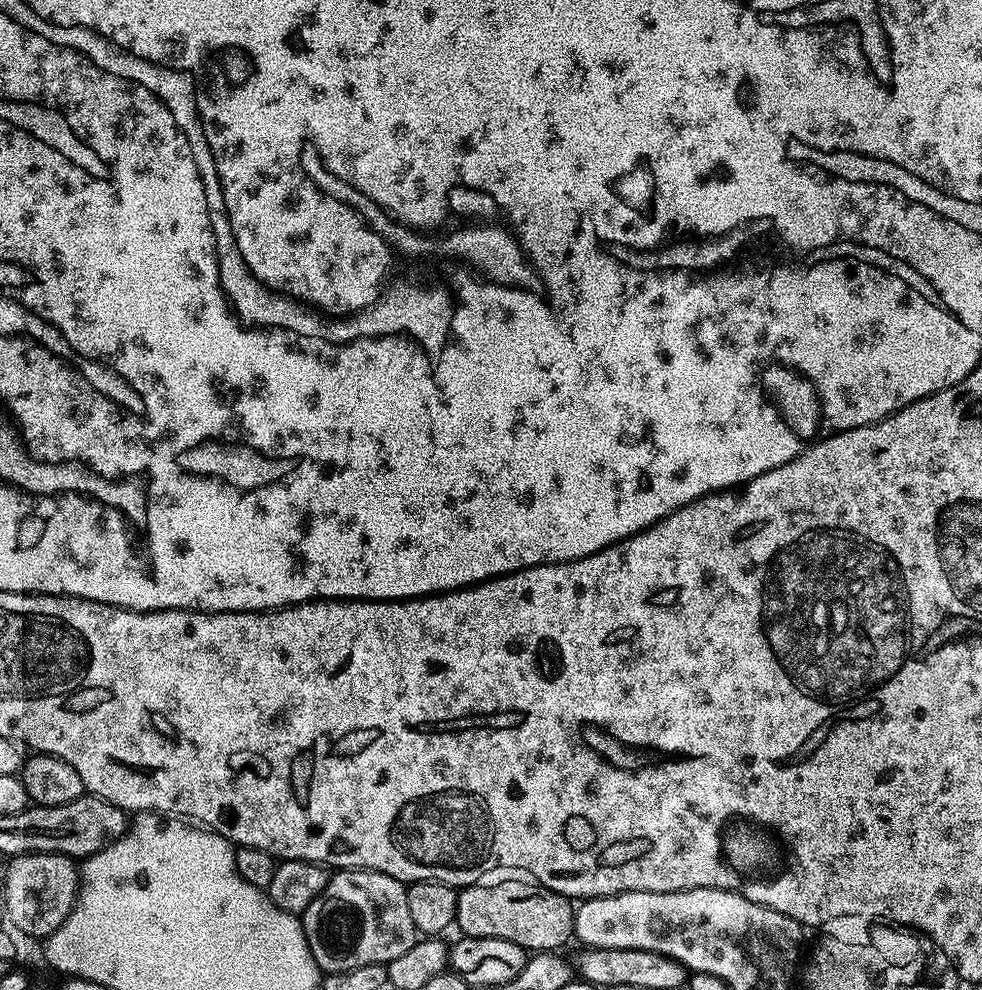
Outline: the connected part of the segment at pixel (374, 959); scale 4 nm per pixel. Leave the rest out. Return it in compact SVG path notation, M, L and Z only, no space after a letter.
M336 870L329 875L328 884L310 902L310 906L302 913L302 923L310 954L314 954L314 962L321 973L331 974L354 970L358 966L371 964L389 964L398 954L406 954L410 946L414 946L418 933L414 926L414 918L410 918L410 909L406 906L407 887L401 881L386 875L385 872L367 870Z

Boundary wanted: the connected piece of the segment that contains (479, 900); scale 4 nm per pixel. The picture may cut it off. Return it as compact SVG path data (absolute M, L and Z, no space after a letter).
M491 868L486 874L482 874L482 878L478 878L473 884L463 885L459 889L456 898L456 919L454 921L455 927L461 928L463 935L468 938L502 938L506 942L514 942L518 946L522 946L529 953L535 954L537 952L551 952L553 950L563 949L563 944L573 939L574 925L576 923L576 913L573 904L569 902L569 897L563 892L555 892L550 890L547 884L543 884L540 878L533 874L526 868Z

